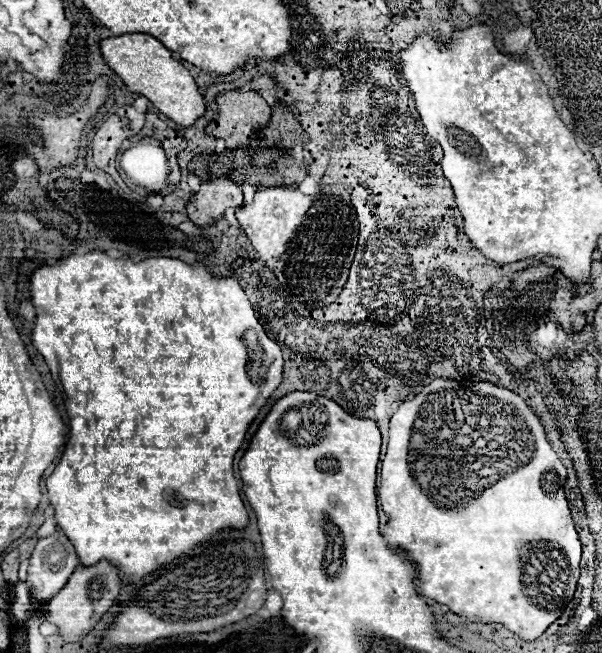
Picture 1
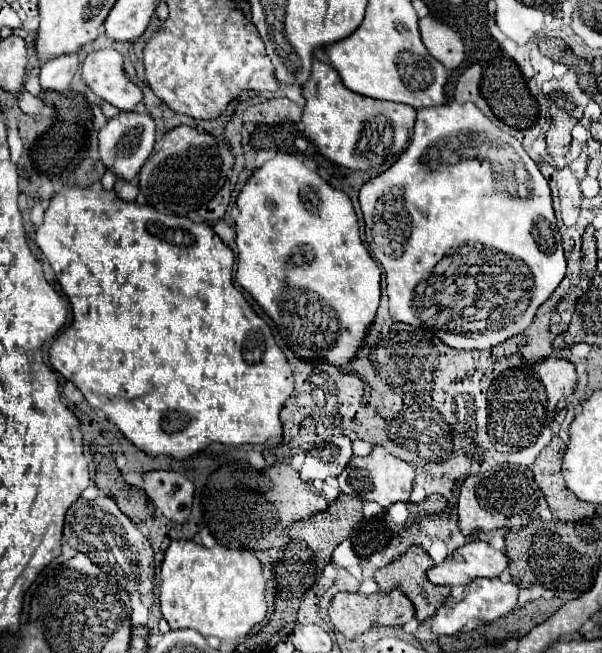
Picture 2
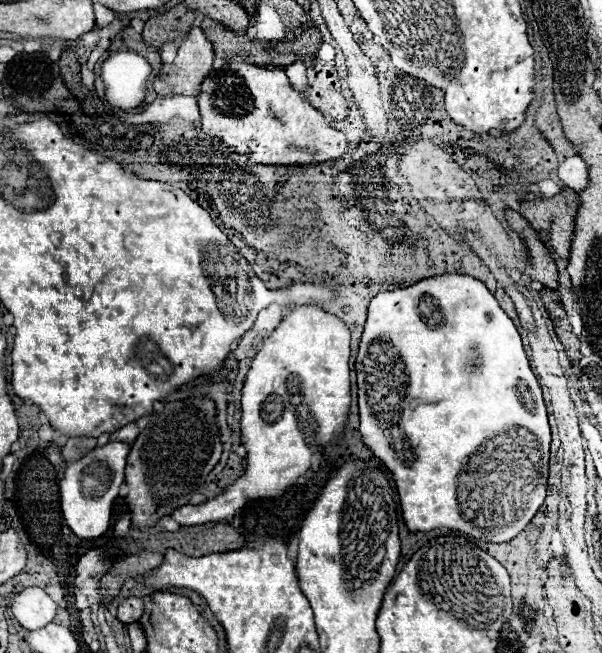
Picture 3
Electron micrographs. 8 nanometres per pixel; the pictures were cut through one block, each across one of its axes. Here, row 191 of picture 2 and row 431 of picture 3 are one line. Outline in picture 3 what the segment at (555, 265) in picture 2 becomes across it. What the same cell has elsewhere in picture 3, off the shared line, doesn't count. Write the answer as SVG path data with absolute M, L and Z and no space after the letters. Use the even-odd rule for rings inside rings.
M452 272L452 274L422 278L410 284L408 288L378 292L368 304L368 318L364 324L364 332L356 356L356 372L358 372L360 434L364 438L364 444L372 450L372 454L392 472L400 496L404 522L410 532L430 532L436 528L450 528L450 530L458 530L460 534L468 534L476 540L498 544L516 538L524 530L524 526L538 512L546 496L550 426L548 426L548 414L546 414L542 390L538 386L534 372L530 370L530 362L524 352L520 334L512 318L500 308L500 304L496 302L492 292L484 286L484 282L468 274Z

